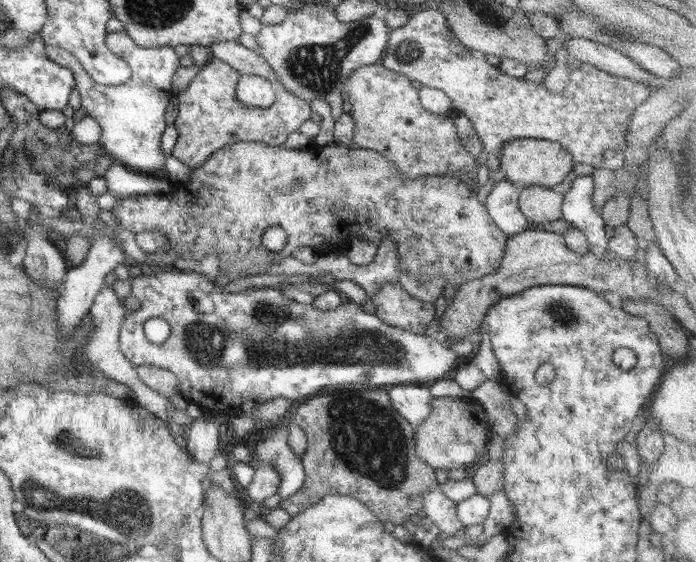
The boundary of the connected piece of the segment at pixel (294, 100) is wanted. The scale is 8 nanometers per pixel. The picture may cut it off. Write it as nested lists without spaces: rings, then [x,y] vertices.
[[[212,60],[191,80],[188,88],[177,95],[178,114],[173,125],[178,138],[172,154],[186,166],[196,168],[216,150],[234,143],[257,142],[282,147],[288,134],[296,132],[313,114],[306,101],[288,93],[282,86],[274,89],[275,102],[268,108],[242,105],[236,99],[239,72],[229,64]]]

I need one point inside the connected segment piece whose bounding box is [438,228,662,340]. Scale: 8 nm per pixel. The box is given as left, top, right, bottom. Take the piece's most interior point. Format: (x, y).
(534, 257)

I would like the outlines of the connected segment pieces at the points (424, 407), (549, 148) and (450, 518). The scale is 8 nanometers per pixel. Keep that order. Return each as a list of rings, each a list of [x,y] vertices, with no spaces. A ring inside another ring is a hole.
[[[398,384],[385,388],[393,409],[414,428],[431,413],[433,395],[427,384]]]
[[[516,139],[504,143],[499,159],[499,172],[503,174],[504,179],[519,189],[528,186],[558,189],[575,164],[573,156],[566,152],[561,144],[538,139]]]
[[[440,484],[428,489],[423,495],[421,510],[439,528],[441,536],[451,537],[465,526],[457,515],[457,504],[452,502],[440,488]]]

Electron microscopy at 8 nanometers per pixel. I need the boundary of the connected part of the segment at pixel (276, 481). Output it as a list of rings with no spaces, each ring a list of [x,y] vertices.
[[[265,462],[255,470],[250,486],[241,494],[246,505],[258,508],[262,502],[277,493],[280,484],[280,475],[273,464]]]

